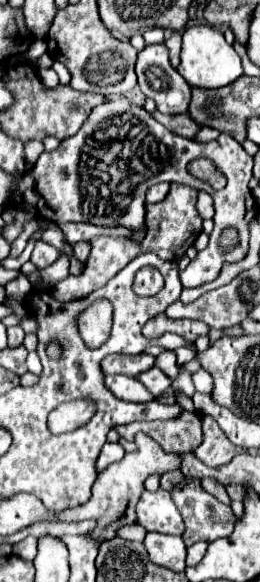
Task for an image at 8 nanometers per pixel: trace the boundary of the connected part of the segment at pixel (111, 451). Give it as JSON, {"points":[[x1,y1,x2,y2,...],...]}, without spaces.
{"points":[[106,442,104,448,102,448,102,452,100,452,100,456,98,456,98,462,96,462,96,464,98,464,98,472,104,470,104,466,120,460,122,456,124,456,124,448,122,448,118,442,116,442,116,444]]}

